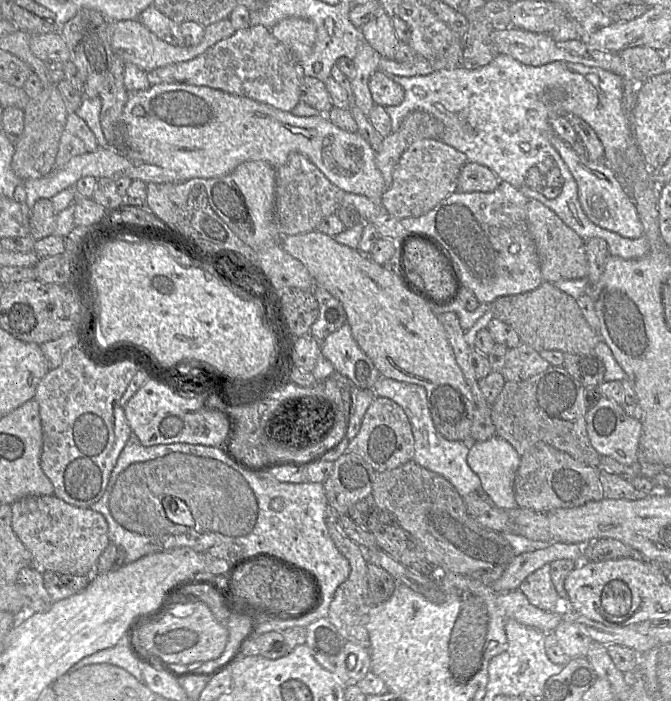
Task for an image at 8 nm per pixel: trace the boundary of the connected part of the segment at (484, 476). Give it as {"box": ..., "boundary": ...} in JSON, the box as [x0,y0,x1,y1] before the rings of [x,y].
{"box":[467,436,521,511],"boundary":[[[495,436],[487,441],[470,444],[467,463],[480,480],[482,490],[496,508],[508,511],[517,507],[514,495],[514,480],[521,457],[505,439]]]}

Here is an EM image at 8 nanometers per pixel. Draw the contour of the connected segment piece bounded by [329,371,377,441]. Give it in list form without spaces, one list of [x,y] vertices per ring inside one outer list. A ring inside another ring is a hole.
[[[336,371],[329,378],[334,378],[350,395],[351,409],[345,437],[351,441],[358,434],[368,407],[377,397],[372,389],[359,389],[350,379]]]

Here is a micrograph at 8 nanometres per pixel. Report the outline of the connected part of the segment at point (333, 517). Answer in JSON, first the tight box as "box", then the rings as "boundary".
{"box":[327,511,374,648],"boundary":[[[332,511],[327,517],[327,527],[335,545],[342,555],[347,558],[351,567],[349,577],[335,591],[327,618],[349,642],[354,642],[364,648],[370,648],[367,624],[369,622],[369,613],[374,605],[370,598],[368,586],[368,561],[365,550],[343,532],[338,522],[338,515]]]}

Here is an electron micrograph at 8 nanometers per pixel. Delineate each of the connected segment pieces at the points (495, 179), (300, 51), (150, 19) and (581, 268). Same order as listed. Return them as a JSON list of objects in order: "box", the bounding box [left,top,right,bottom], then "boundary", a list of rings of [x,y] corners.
[{"box":[458,162,502,192],"boundary":[[[467,162],[458,177],[459,192],[492,192],[502,180],[488,167],[475,162]]]},{"box":[270,17,317,63],"boundary":[[[298,17],[285,18],[270,31],[278,41],[297,55],[301,63],[311,55],[317,36],[314,22]]]},{"box":[138,5,185,45],"boundary":[[[154,5],[142,11],[138,20],[152,33],[169,44],[185,45],[180,24],[162,14]]]},{"box":[527,199,588,283],"boundary":[[[530,199],[527,206],[528,227],[536,245],[544,282],[556,283],[588,276],[585,240],[567,226],[558,215],[538,200]]]}]

